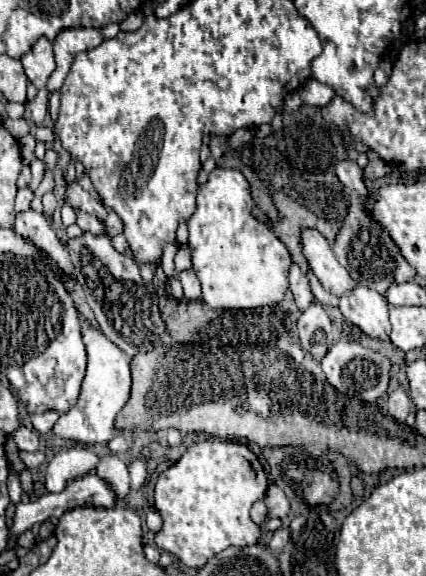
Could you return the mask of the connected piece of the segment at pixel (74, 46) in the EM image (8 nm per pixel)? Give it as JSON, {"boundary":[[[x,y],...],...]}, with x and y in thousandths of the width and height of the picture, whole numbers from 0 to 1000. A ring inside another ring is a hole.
{"boundary":[[[181,47],[181,50],[153,50],[134,61],[134,68],[124,71],[124,89],[129,89],[129,109],[134,109],[134,120],[124,123],[124,130],[115,134],[110,141],[110,158],[124,161],[124,158],[138,158],[157,127],[162,127],[162,116],[176,102],[181,92],[190,89],[204,89],[204,85],[218,85],[228,78],[242,75],[242,61],[237,61],[237,50],[200,50],[200,47]]]}

